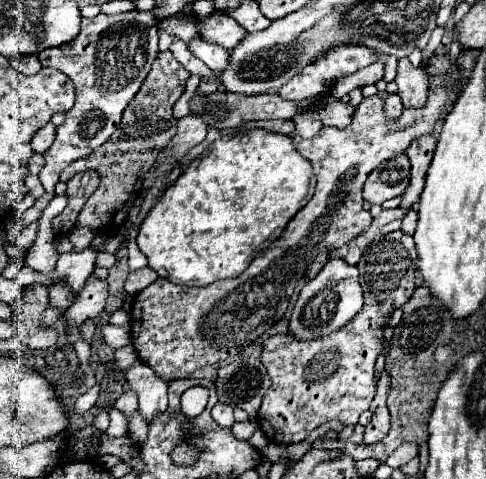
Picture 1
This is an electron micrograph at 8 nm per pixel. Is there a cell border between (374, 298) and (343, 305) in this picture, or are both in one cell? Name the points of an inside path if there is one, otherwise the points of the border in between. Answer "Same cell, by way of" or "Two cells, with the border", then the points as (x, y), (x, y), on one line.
Two cells, with the border (321, 338), (345, 326), (363, 307), (364, 290), (360, 283), (360, 270), (358, 266)

